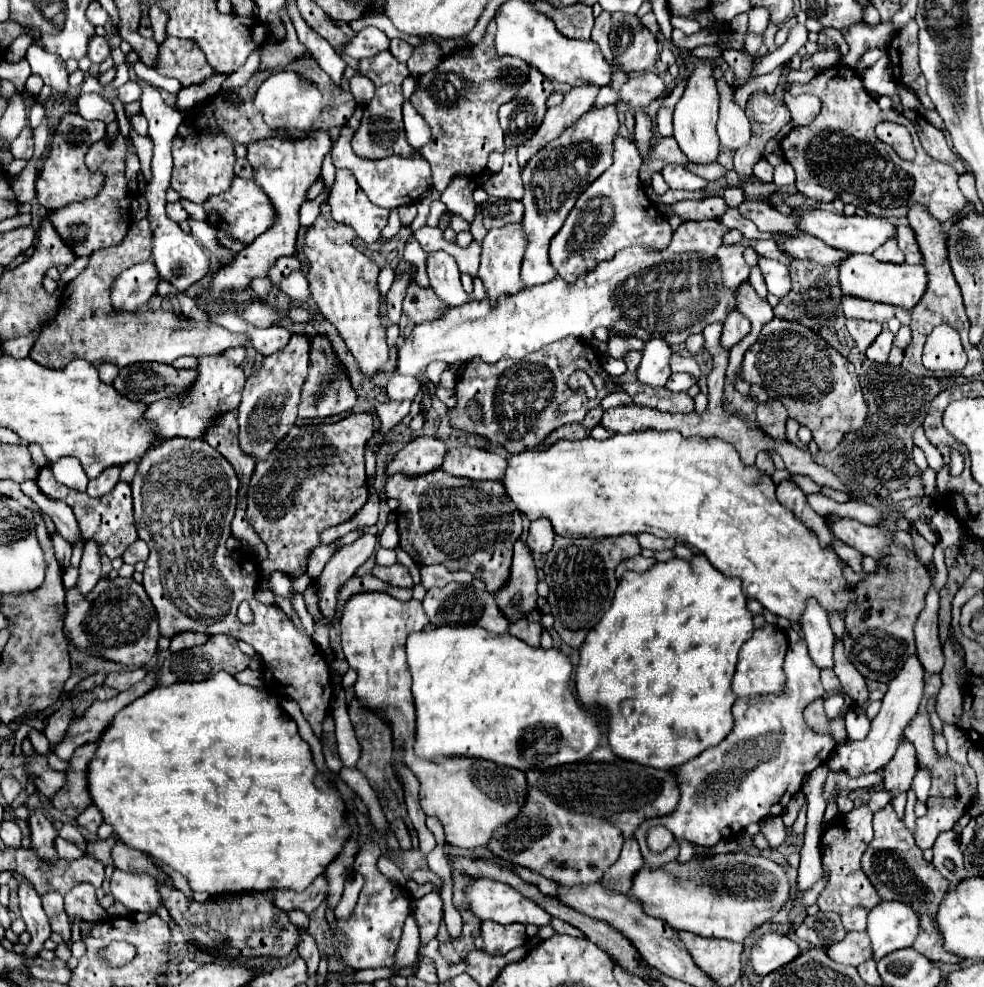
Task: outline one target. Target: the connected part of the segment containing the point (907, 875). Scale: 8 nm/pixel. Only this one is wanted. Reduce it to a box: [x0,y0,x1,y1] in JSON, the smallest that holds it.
[861,806,963,964]

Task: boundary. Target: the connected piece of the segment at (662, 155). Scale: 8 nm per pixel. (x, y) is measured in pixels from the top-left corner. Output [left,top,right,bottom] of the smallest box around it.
[641,138,689,184]

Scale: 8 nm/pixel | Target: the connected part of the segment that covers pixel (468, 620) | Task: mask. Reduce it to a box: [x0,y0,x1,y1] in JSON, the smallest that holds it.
[423,584,509,634]

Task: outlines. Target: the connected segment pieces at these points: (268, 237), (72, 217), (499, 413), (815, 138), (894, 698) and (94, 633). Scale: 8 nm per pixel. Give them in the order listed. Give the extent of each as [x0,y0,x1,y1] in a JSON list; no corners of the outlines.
[[199,130,331,298],[49,134,135,256],[451,336,609,454],[783,62,967,222],[827,656,923,778],[65,578,159,666]]

